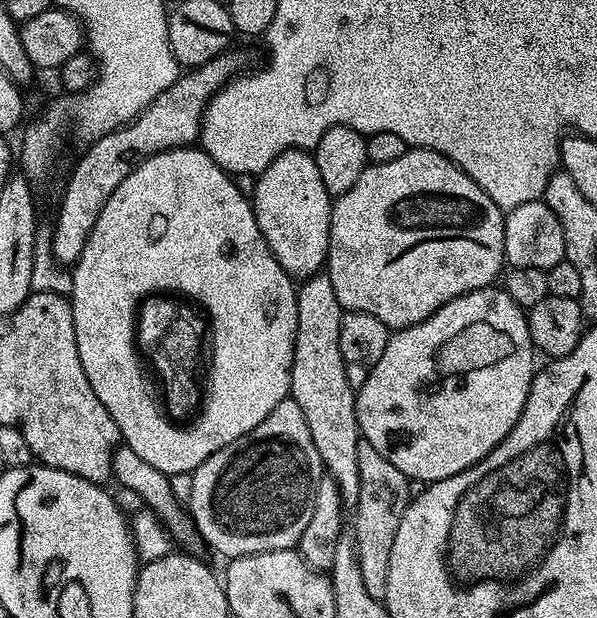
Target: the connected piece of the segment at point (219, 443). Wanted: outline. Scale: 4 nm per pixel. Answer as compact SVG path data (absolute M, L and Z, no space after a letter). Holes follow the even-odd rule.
M195 145L179 146L176 150L164 150L160 154L150 156L144 162L139 162L130 172L130 176L126 176L126 180L122 180L122 184L118 184L118 188L114 188L114 192L110 196L110 200L106 200L102 212L98 212L98 224L94 224L94 228L82 248L82 256L71 271L70 301L74 316L76 343L78 344L78 360L82 360L82 372L86 372L86 380L90 380L90 388L94 388L94 396L98 396L98 400L102 400L102 408L106 408L106 412L110 412L123 445L134 448L134 452L138 452L138 456L142 456L142 460L146 460L146 464L158 468L158 472L169 476L176 473L192 473L206 459L214 456L214 452L226 448L226 444L234 444L234 440L238 440L242 436L246 436L246 432L258 428L258 424L262 424L262 420L266 420L266 416L270 416L270 412L274 412L274 408L278 408L278 404L282 404L282 400L289 397L292 388L292 361L294 360L296 325L298 324L297 287L294 285L292 275L284 271L282 264L278 264L274 252L270 252L270 248L258 228L258 220L252 211L249 195L245 191L243 194L236 187L236 182L237 179L233 175L215 163L205 150L197 148ZM153 288L170 288L172 290L183 288L184 291L190 292L196 297L200 304L206 304L210 308L211 315L215 317L217 374L214 375L211 393L207 393L207 411L204 417L200 418L201 423L186 431L182 431L180 427L165 425L161 421L161 417L157 415L157 409L150 405L150 399L140 379L130 344L132 301L139 294L144 294L145 291L153 290Z

